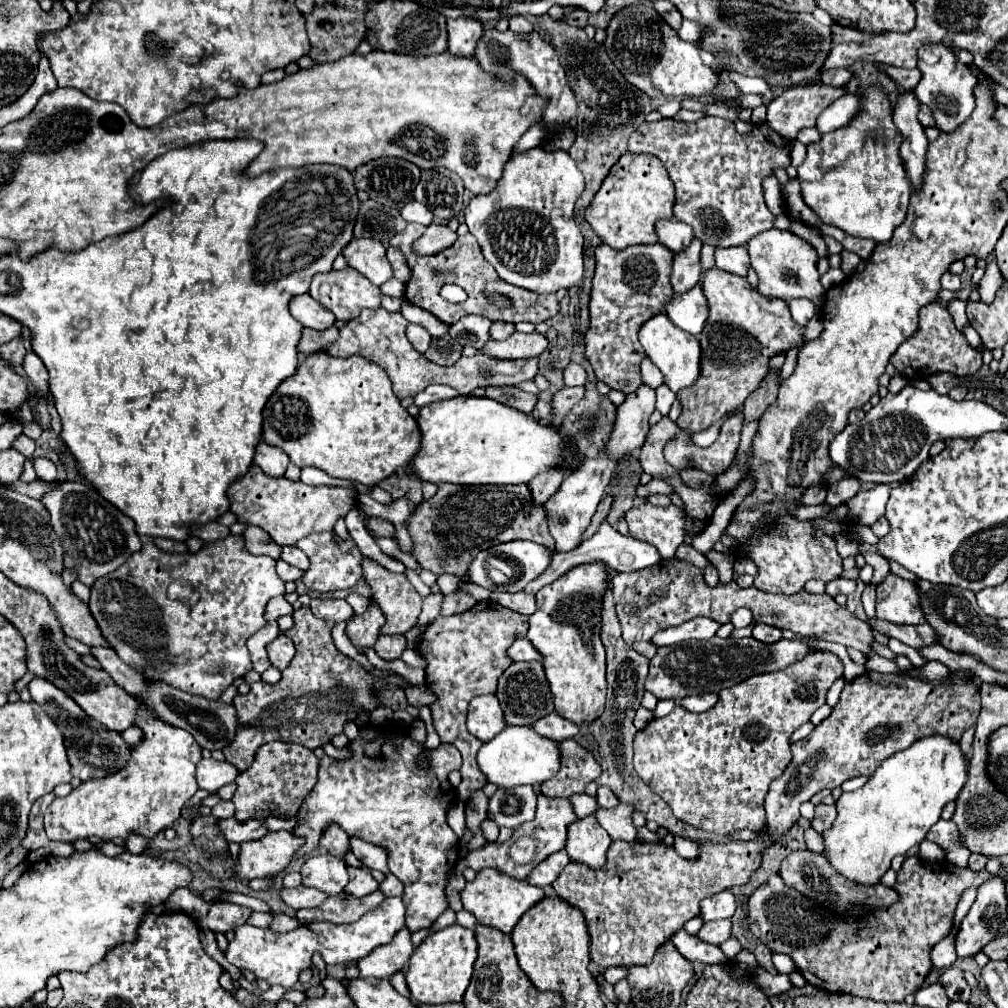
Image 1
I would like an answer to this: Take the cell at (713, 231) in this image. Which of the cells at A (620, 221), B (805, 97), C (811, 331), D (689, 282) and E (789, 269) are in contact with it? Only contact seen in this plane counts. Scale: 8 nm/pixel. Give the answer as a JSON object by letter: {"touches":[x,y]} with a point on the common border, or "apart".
{"A":{"touches":[666,172]},"B":{"touches":[776,131]},"C":"apart","D":{"touches":[699,240]},"E":{"touches":[758,233]}}

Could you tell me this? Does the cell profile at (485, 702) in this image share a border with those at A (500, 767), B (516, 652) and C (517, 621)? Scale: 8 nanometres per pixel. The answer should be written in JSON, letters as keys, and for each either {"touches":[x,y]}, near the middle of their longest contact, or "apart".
{"A":{"touches":[496,735]},"B":"apart","C":{"touches":[467,716]}}

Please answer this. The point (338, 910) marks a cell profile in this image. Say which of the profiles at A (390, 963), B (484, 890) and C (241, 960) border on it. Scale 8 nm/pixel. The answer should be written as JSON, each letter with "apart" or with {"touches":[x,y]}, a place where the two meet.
{"A":"apart","B":"apart","C":{"touches":[343,923]}}

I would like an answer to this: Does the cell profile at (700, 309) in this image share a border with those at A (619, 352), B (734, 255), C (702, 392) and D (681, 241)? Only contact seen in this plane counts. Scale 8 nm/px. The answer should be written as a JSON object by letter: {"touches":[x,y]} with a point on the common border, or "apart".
{"A":{"touches":[669,302]},"B":"apart","C":{"touches":[707,307]},"D":"apart"}

